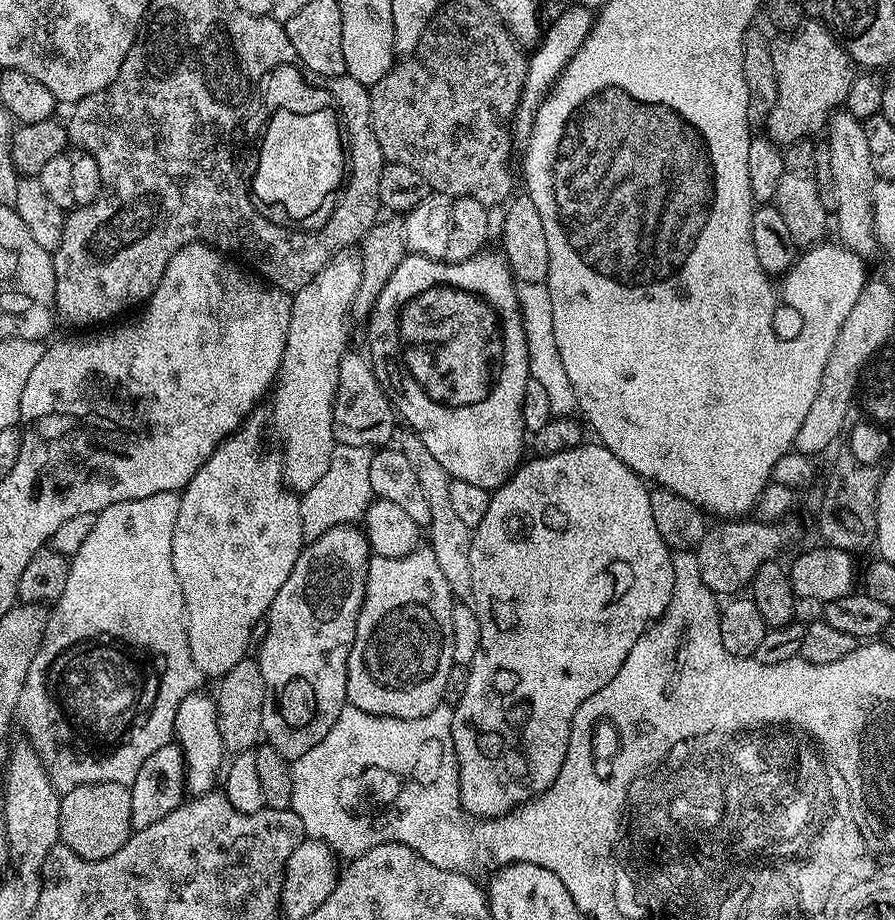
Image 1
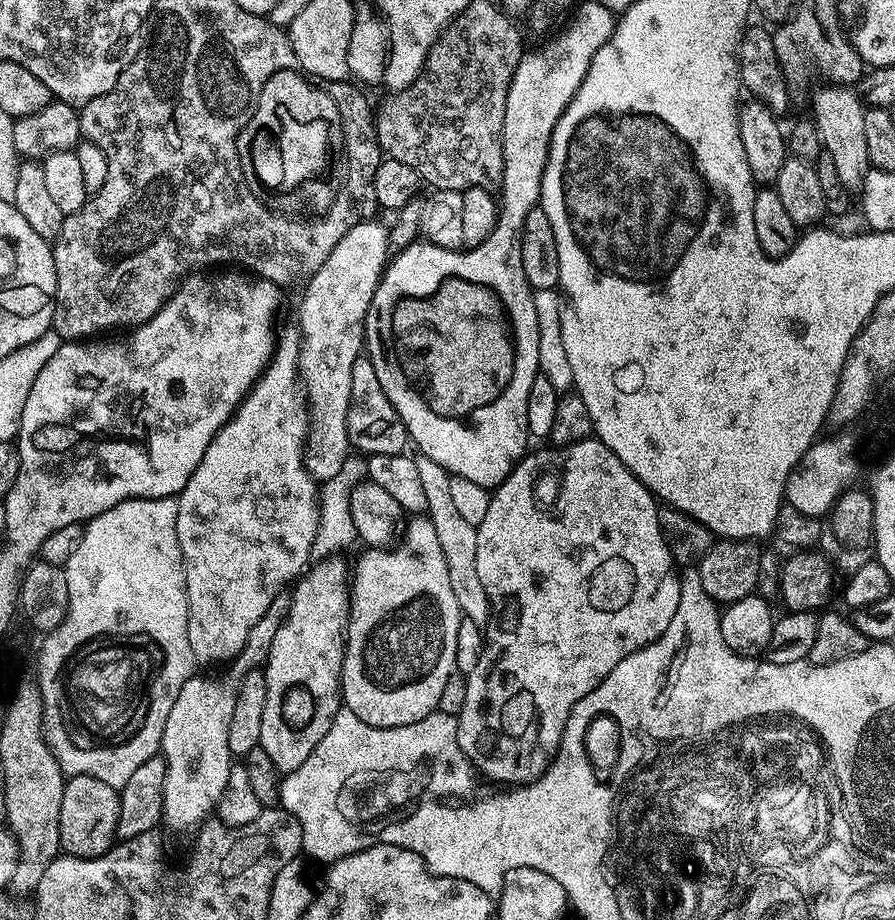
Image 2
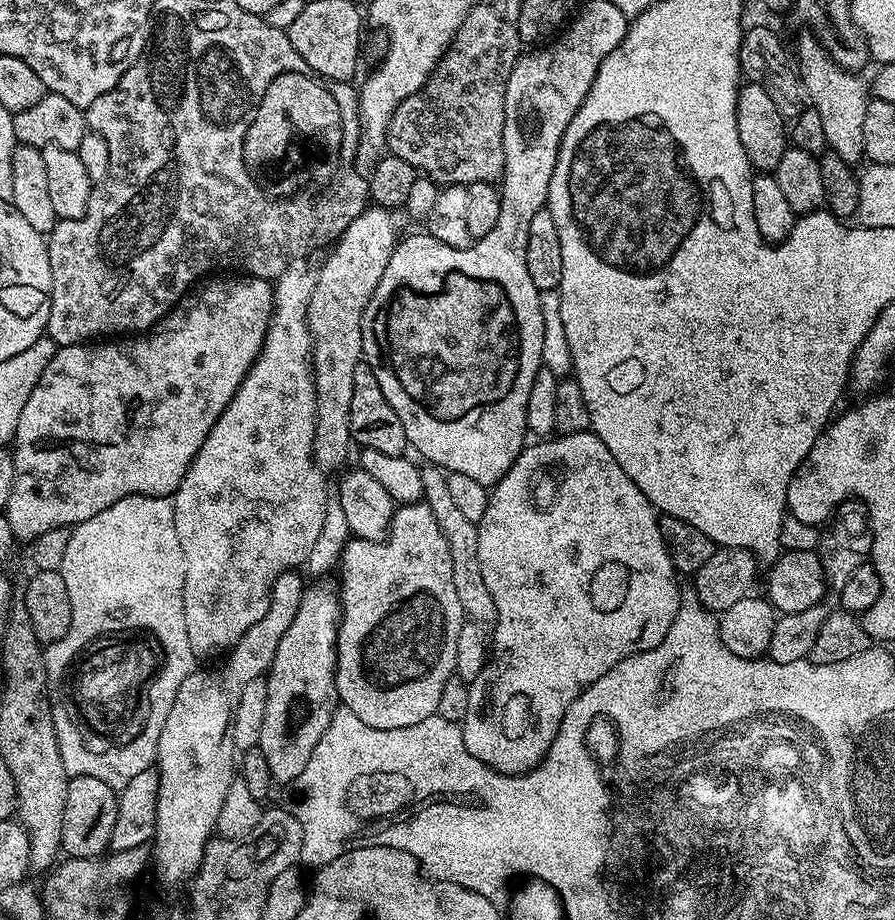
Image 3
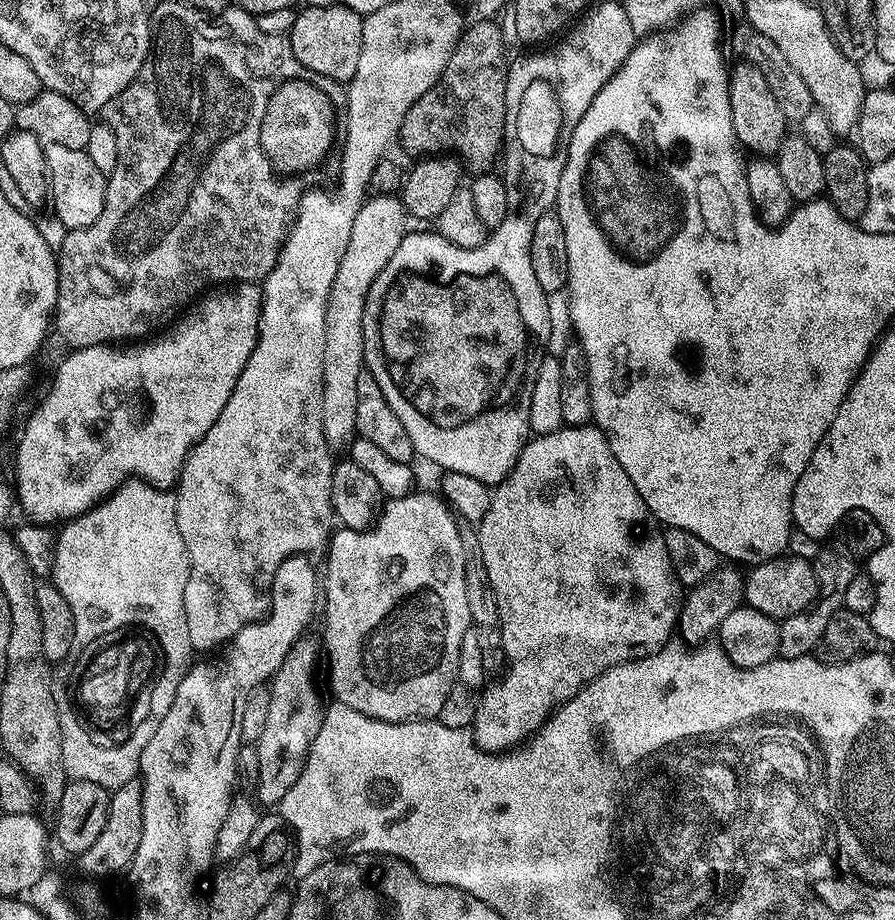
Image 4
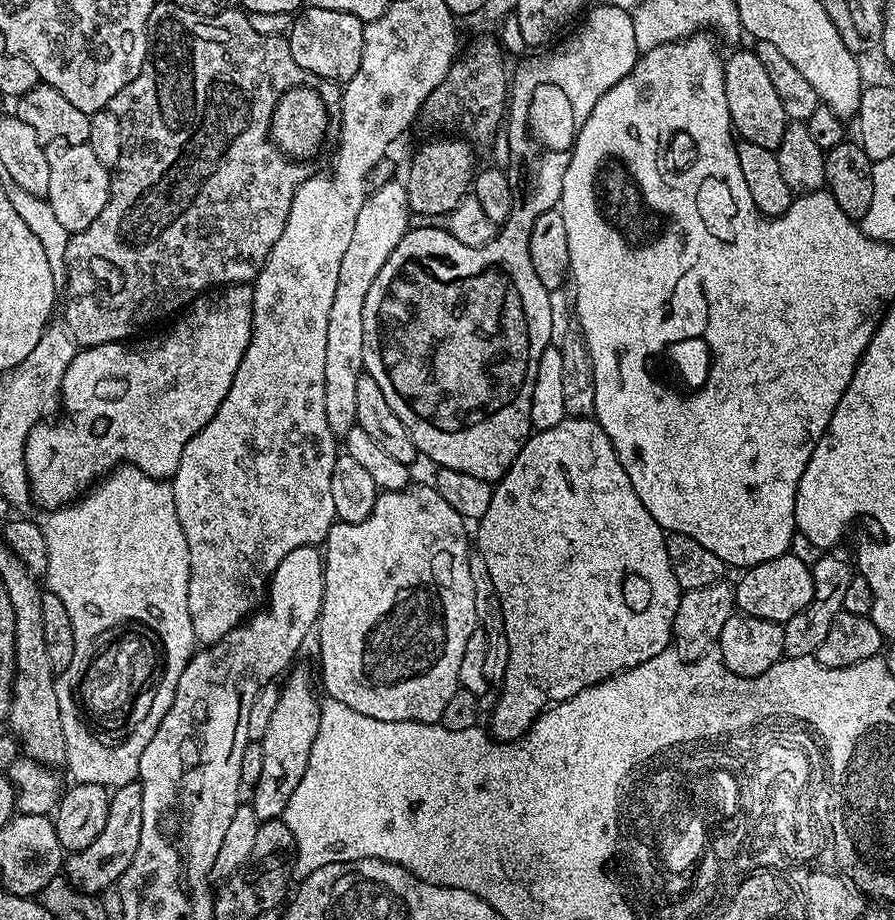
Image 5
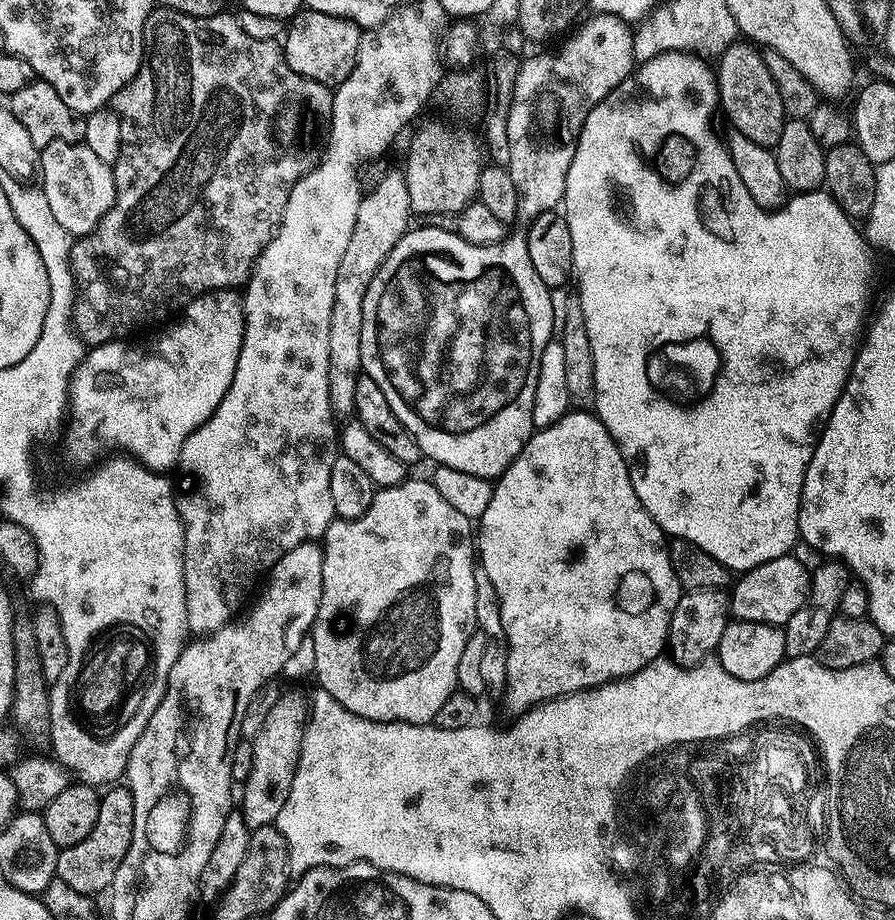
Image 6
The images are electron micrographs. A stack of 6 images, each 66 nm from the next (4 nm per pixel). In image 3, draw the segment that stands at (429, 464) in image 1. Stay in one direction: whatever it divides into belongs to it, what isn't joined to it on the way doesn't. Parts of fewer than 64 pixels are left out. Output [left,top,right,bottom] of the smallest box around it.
[421,466,496,630]

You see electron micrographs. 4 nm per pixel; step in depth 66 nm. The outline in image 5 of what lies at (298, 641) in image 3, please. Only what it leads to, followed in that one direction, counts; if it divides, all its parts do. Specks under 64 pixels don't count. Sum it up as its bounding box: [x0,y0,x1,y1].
[250,680,320,821]

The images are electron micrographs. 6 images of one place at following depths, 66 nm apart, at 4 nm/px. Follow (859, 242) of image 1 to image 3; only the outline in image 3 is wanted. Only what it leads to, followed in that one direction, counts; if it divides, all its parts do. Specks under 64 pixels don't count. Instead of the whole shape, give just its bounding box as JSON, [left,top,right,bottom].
[796,44,870,166]

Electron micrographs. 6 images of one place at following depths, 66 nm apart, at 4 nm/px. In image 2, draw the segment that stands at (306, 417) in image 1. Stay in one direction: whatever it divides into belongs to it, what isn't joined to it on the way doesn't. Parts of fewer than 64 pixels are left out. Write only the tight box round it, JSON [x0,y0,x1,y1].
[296,222,389,482]

